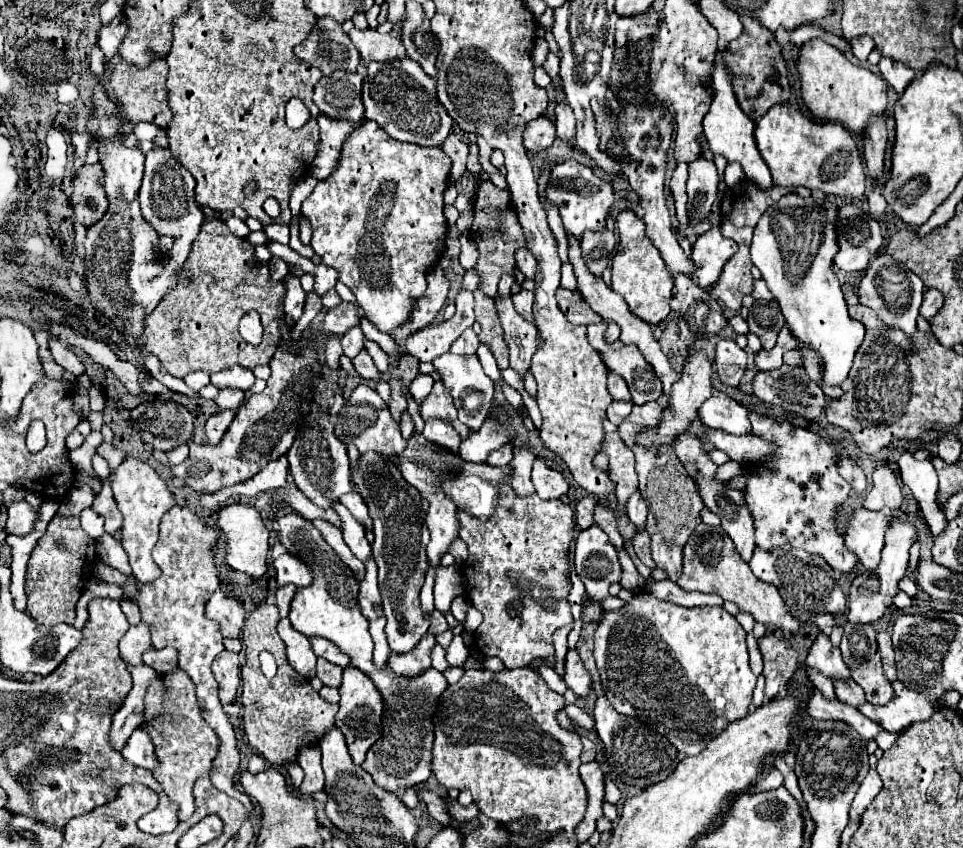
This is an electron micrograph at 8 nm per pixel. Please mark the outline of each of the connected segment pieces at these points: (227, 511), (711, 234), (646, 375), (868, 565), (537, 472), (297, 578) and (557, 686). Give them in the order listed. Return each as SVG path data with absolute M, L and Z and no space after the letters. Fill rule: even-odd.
M251 505L225 507L217 515L217 525L227 539L227 563L235 571L247 573L249 577L255 579L261 577L267 571L267 549L269 549L269 531L265 529L261 515Z
M719 225L711 227L707 233L693 239L693 251L691 251L691 261L695 263L693 281L701 289L711 289L719 279L725 263L733 257L735 251L737 243L725 239L721 235Z
M625 345L623 349L611 353L611 359L609 355L607 355L607 361L603 355L601 359L611 371L615 371L627 381L627 387L631 391L631 399L635 405L657 401L663 395L661 381L657 379L657 375L653 375L649 363L641 359L641 353L637 351L637 347Z
M855 509L843 533L845 547L853 551L867 571L877 569L889 517L881 511Z
M535 459L533 471L531 471L531 481L541 499L559 499L569 489L565 477L557 471L549 469L543 459Z
M289 553L279 555L273 561L273 567L275 567L277 585L293 583L295 587L307 587L311 583L313 575L309 575L309 569L297 557L291 557Z
M547 666L539 667L539 675L545 679L545 683L549 685L549 688L559 694L564 694L567 691L567 685L565 685L565 681L561 679L554 669Z

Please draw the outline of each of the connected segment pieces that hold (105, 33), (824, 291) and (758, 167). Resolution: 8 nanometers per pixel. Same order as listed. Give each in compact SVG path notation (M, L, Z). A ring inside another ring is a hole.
M119 15L119 19L113 21L113 27L101 27L99 29L97 47L103 53L103 63L113 59L123 37L125 37L125 17L123 15Z
M795 193L783 195L761 215L753 229L751 243L753 265L763 273L765 283L779 301L791 333L825 359L823 381L827 385L845 381L857 347L865 337L863 323L847 317L841 285L831 269L833 257L839 251L837 211L837 203L829 199L803 199Z
M717 59L717 67L713 71L713 89L715 89L715 97L713 103L709 107L709 113L703 119L703 135L709 141L709 147L715 155L723 155L727 161L739 161L747 179L757 183L759 187L771 187L771 175L767 169L767 163L763 161L763 157L757 151L757 143L755 143L755 125L753 121L741 111L733 91L731 91L731 75L729 69L721 63L721 59Z

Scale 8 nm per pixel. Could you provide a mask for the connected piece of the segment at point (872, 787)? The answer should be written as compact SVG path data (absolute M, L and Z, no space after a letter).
M871 769L871 771L867 773L865 781L861 783L861 787L859 787L853 803L851 803L849 815L851 815L853 821L861 821L863 811L867 809L867 805L873 801L873 797L875 797L879 791L881 791L881 777L877 775L875 769Z

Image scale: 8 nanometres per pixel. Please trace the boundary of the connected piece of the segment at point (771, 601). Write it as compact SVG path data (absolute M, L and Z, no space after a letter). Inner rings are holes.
M701 523L693 529L691 537L683 547L683 571L677 579L677 585L685 591L717 593L725 601L735 603L741 611L751 613L755 621L767 623L771 631L785 629L789 633L795 633L799 629L799 621L787 611L777 587L763 583L751 573L749 565L741 559L741 555L737 555L733 541L729 539L729 535L725 535L723 527L711 527Z

